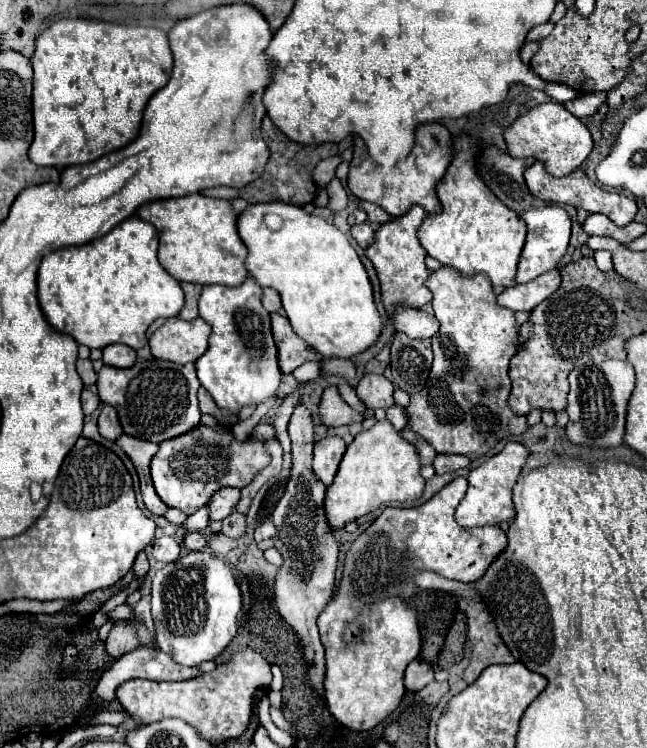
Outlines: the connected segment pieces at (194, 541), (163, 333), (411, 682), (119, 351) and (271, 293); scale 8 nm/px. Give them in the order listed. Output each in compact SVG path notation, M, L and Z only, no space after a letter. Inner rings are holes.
M194 532L194 534L188 534L184 538L184 546L186 550L202 550L206 546L206 538L200 534L200 532Z
M168 318L152 336L150 350L154 358L170 360L176 364L196 362L208 348L210 326L196 318L192 322L180 318Z
M416 658L412 664L406 668L406 688L410 692L422 690L428 682L434 680L434 666L424 662L422 658Z
M110 344L102 350L102 360L108 366L116 368L130 368L136 362L136 352L124 344Z
M264 288L264 294L262 294L262 306L268 310L268 312L278 312L282 308L282 300L278 296L276 290L272 288Z

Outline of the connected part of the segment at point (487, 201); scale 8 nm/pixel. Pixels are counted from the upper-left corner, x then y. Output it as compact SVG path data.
M460 134L454 138L452 146L454 146L454 158L452 158L444 178L436 184L436 192L438 192L438 198L442 202L442 212L430 214L424 218L424 222L418 230L420 244L424 246L424 250L432 258L436 258L442 264L458 268L462 274L484 272L490 276L494 286L514 286L516 284L514 282L516 264L518 264L518 258L520 258L520 252L522 252L522 246L526 240L526 226L516 212L512 212L508 206L504 206L492 194L492 190L488 190L488 186L484 186L484 182L480 182L480 176L476 174L476 166L474 166L476 138Z

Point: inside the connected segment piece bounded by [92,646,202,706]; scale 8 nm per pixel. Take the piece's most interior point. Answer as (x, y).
(144, 662)

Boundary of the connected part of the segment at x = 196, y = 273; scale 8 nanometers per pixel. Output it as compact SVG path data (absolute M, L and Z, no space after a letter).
M188 194L184 198L148 202L136 214L156 228L160 236L158 260L178 282L240 286L246 280L244 260L248 250L238 236L236 214L228 200Z

